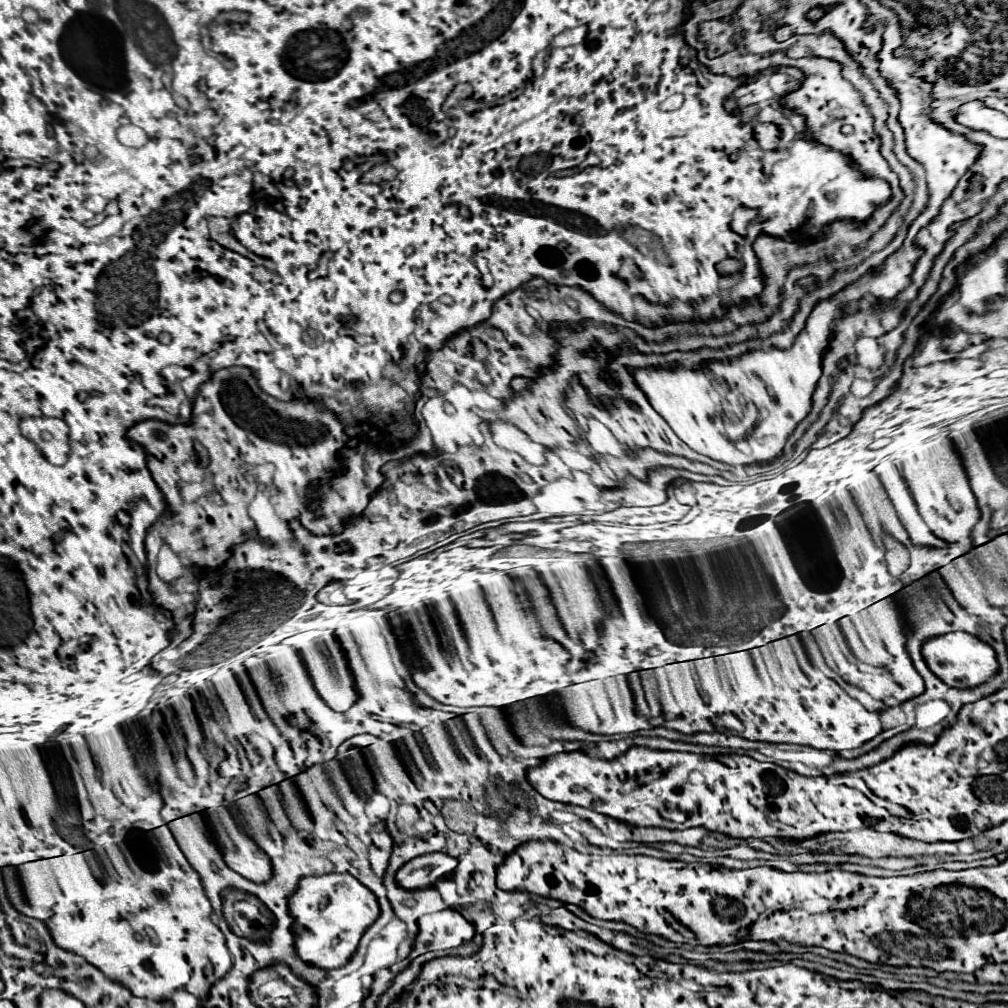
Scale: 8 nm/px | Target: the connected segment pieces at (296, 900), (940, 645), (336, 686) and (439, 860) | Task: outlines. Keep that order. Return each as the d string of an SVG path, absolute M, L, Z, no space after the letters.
M325 874L325 876L305 876L299 880L299 888L295 896L289 900L291 916L295 916L295 924L291 930L295 932L295 952L305 964L315 964L315 968L341 968L353 956L363 932L375 922L379 916L379 904L371 890L359 884L351 874Z
M951 632L951 634L943 634L927 640L927 644L923 644L923 660L927 660L929 670L937 678L941 678L945 684L953 688L979 686L999 670L993 648L967 632Z
M329 630L303 632L297 638L293 638L293 646L301 654L301 658L307 666L307 672L315 684L315 690L327 702L327 706L337 712L349 710L357 700L357 692L353 688L353 674L347 666L347 658L345 658L339 642L333 638L333 634Z
M441 852L417 856L407 864L403 864L403 868L399 868L399 872L395 874L395 882L405 890L427 888L427 886L433 886L439 878L445 878L447 874L451 874L455 866L457 866L457 860Z

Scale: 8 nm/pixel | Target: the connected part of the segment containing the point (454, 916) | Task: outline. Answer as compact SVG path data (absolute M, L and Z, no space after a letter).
M451 908L421 916L417 920L417 926L417 936L425 936L427 950L431 950L429 944L439 944L439 950L455 948L475 936L475 928L457 910Z

